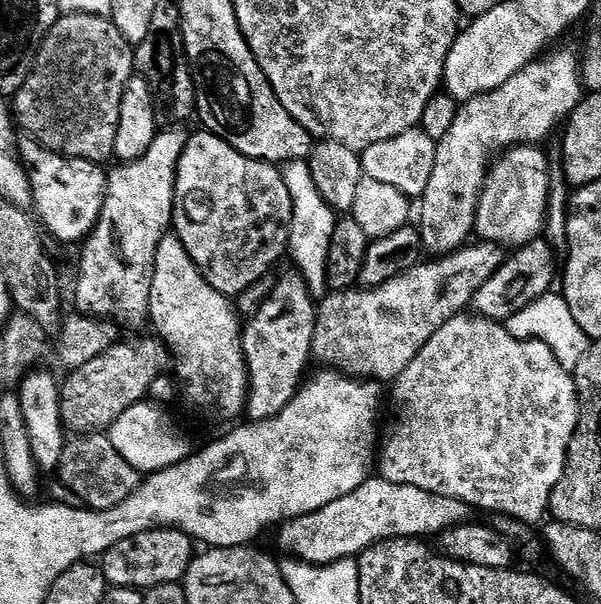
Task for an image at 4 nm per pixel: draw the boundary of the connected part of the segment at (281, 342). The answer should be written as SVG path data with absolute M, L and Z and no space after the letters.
M294 272L289 274L286 278L281 278L277 282L277 287L271 290L271 293L266 297L265 301L257 308L257 313L248 319L247 325L244 327L242 338L242 348L245 353L247 368L249 369L249 396L247 405L247 414L254 422L265 422L269 418L276 418L279 412L283 412L283 408L287 408L291 404L291 400L297 394L298 390L302 389L303 383L306 381L307 373L305 369L308 368L309 362L313 358L313 337L315 336L315 328L317 327L317 312L318 303L309 291L309 286L303 279L300 273Z

